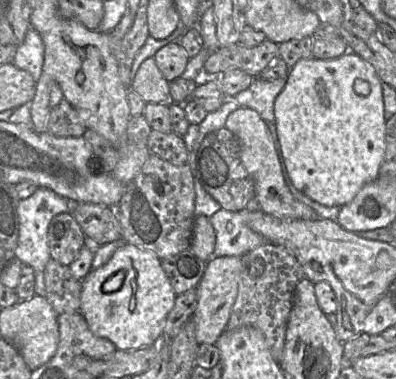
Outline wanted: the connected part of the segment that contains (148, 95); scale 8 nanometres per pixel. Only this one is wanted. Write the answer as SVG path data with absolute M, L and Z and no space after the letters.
M151 57L140 65L132 81L131 89L146 103L171 104L169 84L159 71L154 58Z

